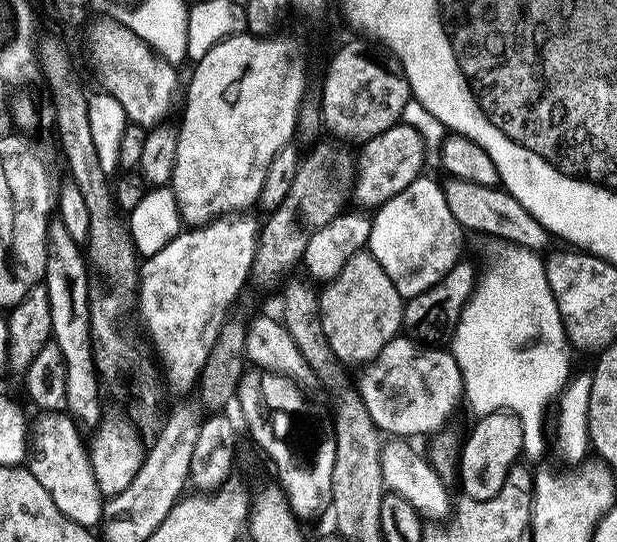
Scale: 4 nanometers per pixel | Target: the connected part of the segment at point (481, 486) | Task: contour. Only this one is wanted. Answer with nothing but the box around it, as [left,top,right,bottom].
[460,411,523,501]

